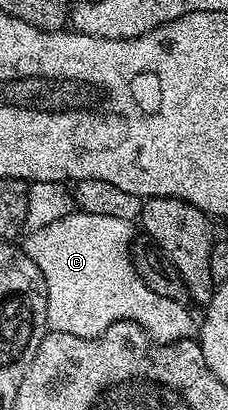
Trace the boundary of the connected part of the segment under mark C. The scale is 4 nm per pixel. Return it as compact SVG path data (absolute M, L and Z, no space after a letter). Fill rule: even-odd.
M26 242L23 250L41 268L45 276L47 289L47 324L51 330L69 332L69 336L97 338L112 329L116 324L123 324L126 318L138 324L148 338L155 342L179 342L191 338L197 330L197 318L186 309L184 303L161 296L148 288L139 277L133 258L123 258L123 245L127 242Z

